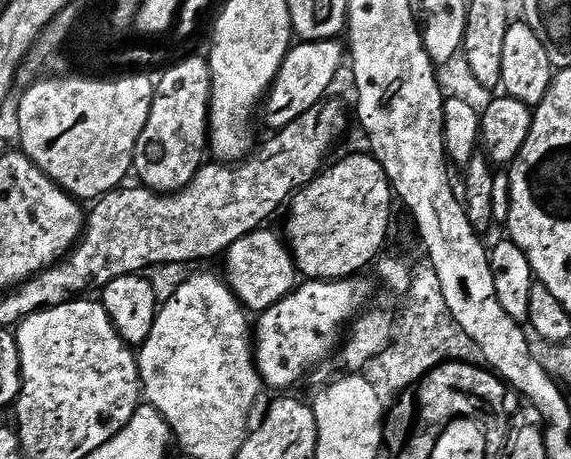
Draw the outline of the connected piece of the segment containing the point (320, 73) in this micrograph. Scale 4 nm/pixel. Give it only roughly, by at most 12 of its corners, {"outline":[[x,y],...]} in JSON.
{"outline":[[342,40],[288,49],[265,98],[278,131],[324,100],[345,69]]}

